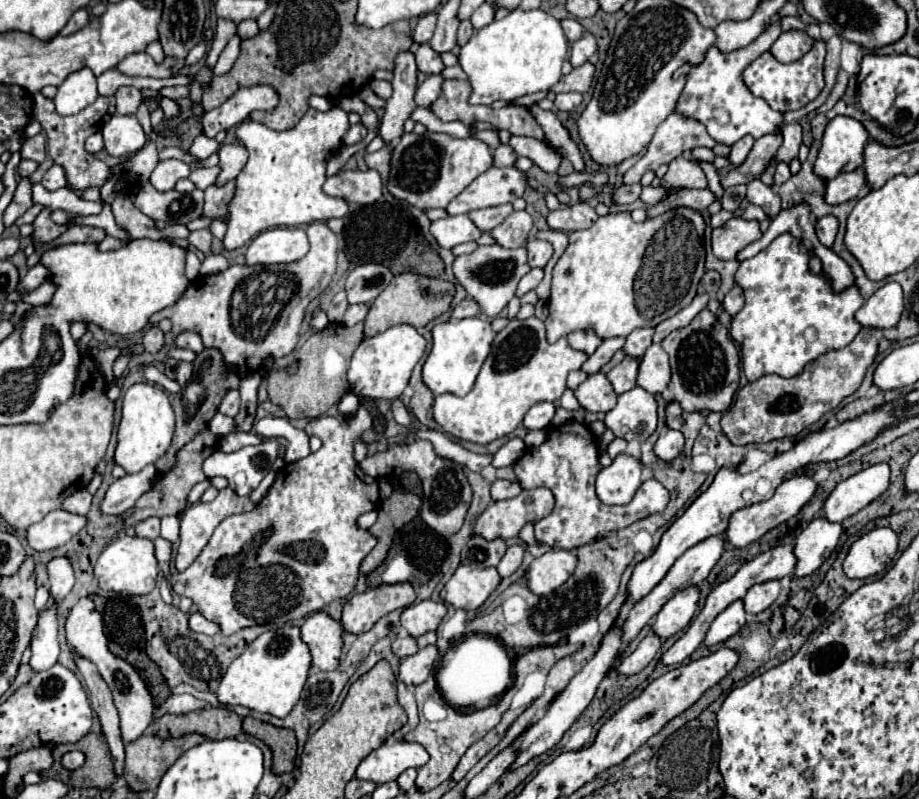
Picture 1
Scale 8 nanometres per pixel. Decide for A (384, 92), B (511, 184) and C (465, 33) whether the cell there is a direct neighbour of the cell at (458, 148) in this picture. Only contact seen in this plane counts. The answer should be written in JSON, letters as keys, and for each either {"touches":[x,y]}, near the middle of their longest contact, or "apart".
{"A":"apart","B":{"touches":[466,186]},"C":"apart"}

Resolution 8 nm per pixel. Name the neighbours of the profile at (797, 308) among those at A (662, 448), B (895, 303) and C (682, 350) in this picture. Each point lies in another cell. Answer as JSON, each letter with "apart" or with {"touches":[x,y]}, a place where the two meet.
{"A":"apart","B":{"touches":[855,314]},"C":{"touches":[737,346]}}

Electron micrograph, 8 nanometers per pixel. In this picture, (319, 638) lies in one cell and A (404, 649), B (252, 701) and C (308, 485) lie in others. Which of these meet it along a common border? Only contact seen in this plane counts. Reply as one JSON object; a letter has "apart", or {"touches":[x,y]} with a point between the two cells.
{"A":"apart","B":{"touches":[306,646]},"C":{"touches":[314,612]}}

